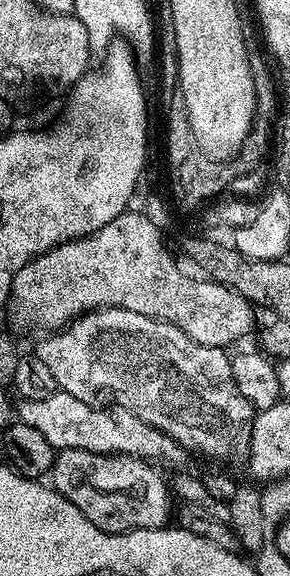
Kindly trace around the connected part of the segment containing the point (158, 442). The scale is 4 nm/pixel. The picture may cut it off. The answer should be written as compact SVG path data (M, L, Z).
M60 389L56 390L53 396L45 396L45 400L20 401L17 406L17 418L18 421L29 424L29 428L37 428L37 432L41 432L45 440L49 440L49 444L56 452L81 448L98 454L127 454L130 458L142 458L144 462L152 464L168 462L171 466L179 466L186 458L189 458L188 451L178 446L165 432L145 424L145 420L133 416L133 412L118 408L90 406L85 404L85 400L77 400L77 396L69 396L69 392Z

